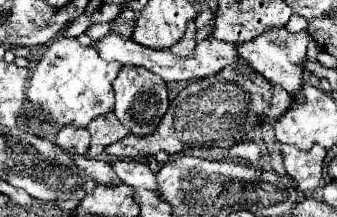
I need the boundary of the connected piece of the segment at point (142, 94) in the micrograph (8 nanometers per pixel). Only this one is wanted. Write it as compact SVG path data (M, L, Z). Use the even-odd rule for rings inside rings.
M123 66L119 76L113 82L115 88L115 116L129 128L133 136L149 136L149 132L155 132L157 124L161 122L161 116L165 116L169 108L169 96L165 80L153 72L149 72L143 66Z

